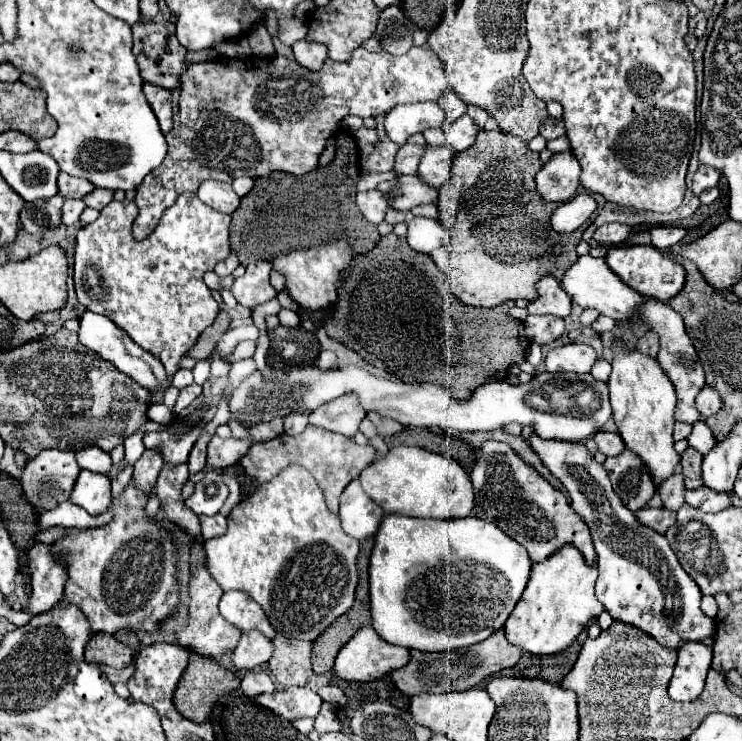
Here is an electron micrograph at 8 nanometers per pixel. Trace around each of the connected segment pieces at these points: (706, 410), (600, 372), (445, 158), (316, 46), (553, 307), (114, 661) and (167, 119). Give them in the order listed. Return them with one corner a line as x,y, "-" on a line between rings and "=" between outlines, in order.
705,385
701,389
701,393
697,395
697,409
701,413
701,419
707,419
711,415
715,415
723,405
723,399
719,395
719,391
711,385
=
597,359
593,369
591,369
593,377
597,377
599,381
607,381
609,379
609,373
611,373
611,363
605,361
605,359
=
427,145
423,157
421,157
421,163
419,163
419,171
417,175
433,185
435,189
441,189
447,181
449,181
449,175
451,175
451,165
453,165
453,151
445,146
431,147
=
297,41
293,45
293,53
295,59
301,67
307,67
311,71
319,71
327,59
327,47
321,43
313,43
313,41
=
545,277
539,283
539,297
527,305
531,315
557,315
567,317
571,313
571,299
555,281
555,277
=
97,633
89,639
85,647
85,661
97,665
109,665
113,669
123,669
133,661
133,649
119,643
113,635
=
145,83
143,85
143,91
147,95
147,101
155,113
155,117
159,119
159,125
161,125
161,131
167,133
171,129
171,91
169,89
163,89
159,85
153,85
153,83

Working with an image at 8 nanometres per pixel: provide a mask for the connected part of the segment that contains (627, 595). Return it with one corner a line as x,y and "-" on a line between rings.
531,435
529,443
547,469
565,485
573,509
577,509
593,533
599,563
595,593
613,619
643,629
669,649
677,649
683,641
701,641
713,635
715,621
699,609
701,591
681,569
665,535
639,523
635,513
621,503
621,497
617,497
611,487
607,471
587,453
585,445
541,441
537,435

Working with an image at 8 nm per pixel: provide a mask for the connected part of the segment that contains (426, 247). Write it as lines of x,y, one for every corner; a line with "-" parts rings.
413,217
409,221
407,243
415,251
419,251
419,253
431,253
437,247
445,245
447,241
449,241
449,233
441,225
441,221
427,219
427,217

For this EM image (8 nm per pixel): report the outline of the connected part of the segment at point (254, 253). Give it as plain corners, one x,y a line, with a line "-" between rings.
341,131
337,135
337,157
325,169
315,169
301,177
291,173
271,173
269,177
257,179
253,191
241,199
241,205
233,213
229,229
231,249
237,253
239,263
247,267
249,261
257,259
273,261
277,255
283,253
325,245
329,241
343,237
343,233
349,239
355,253
371,251
381,235
377,233
377,227
369,223
355,205
357,177
359,177
357,143
349,131

